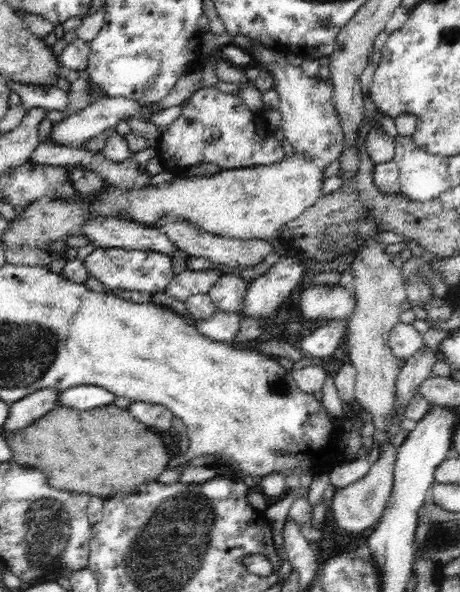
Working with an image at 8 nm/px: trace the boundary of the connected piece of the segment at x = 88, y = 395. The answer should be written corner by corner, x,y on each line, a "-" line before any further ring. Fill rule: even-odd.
76,386
64,390
59,395
58,404
60,406
70,406
78,410
88,410
88,408
100,408
112,404
115,395
108,390
98,386

